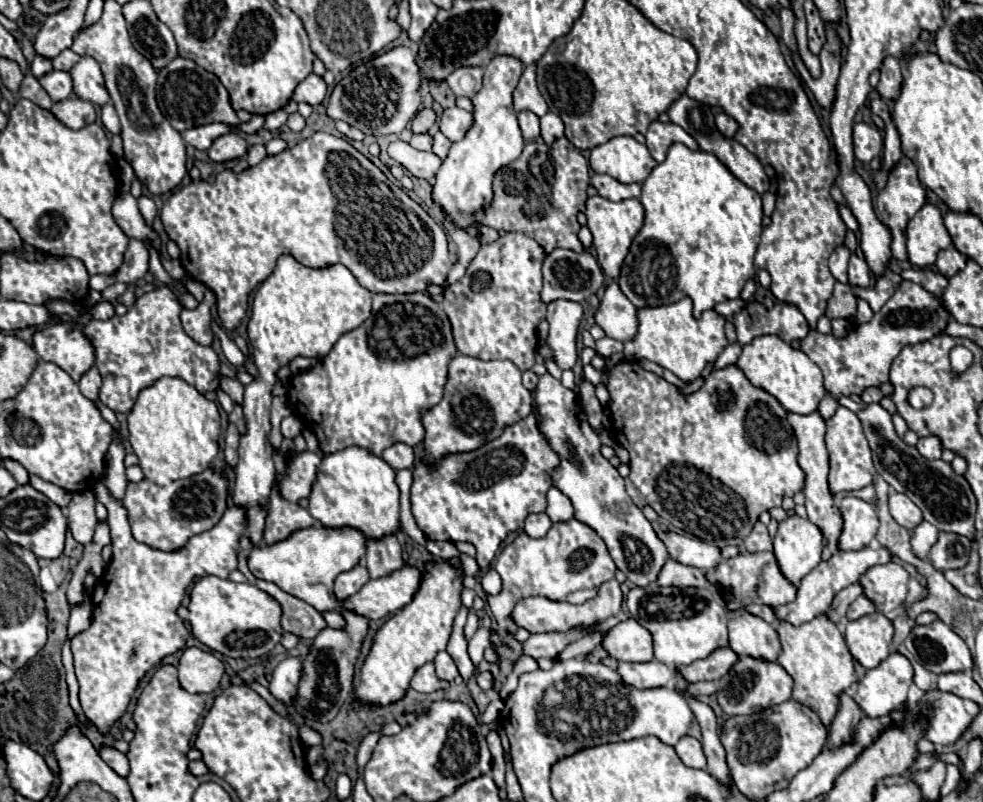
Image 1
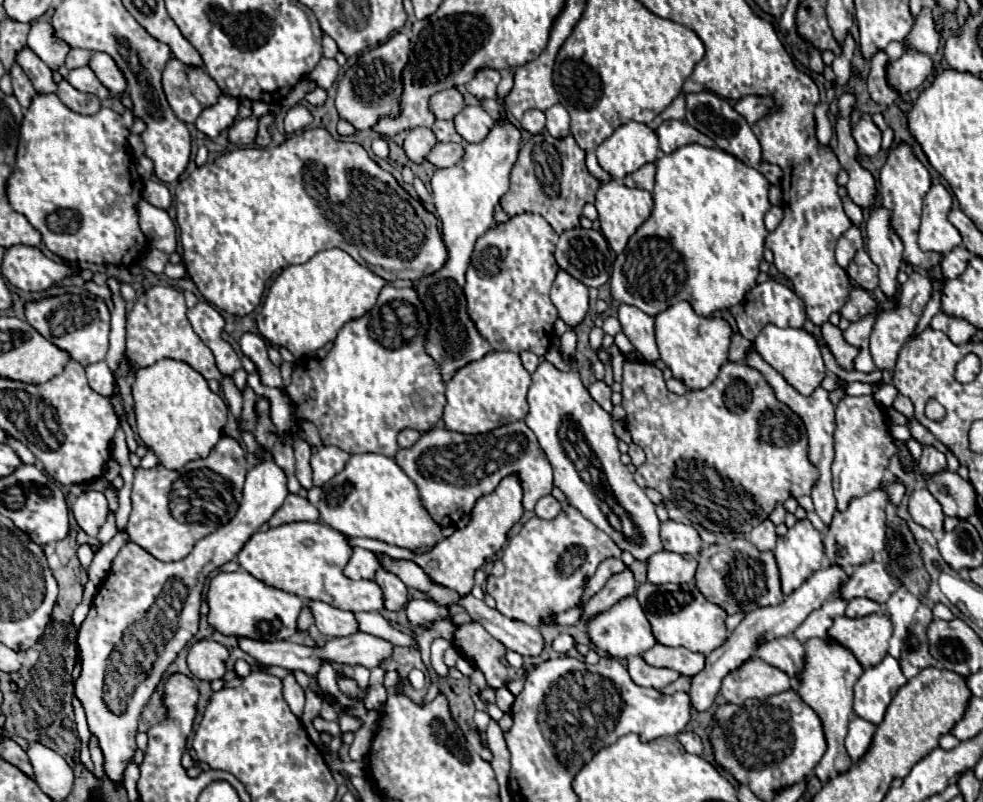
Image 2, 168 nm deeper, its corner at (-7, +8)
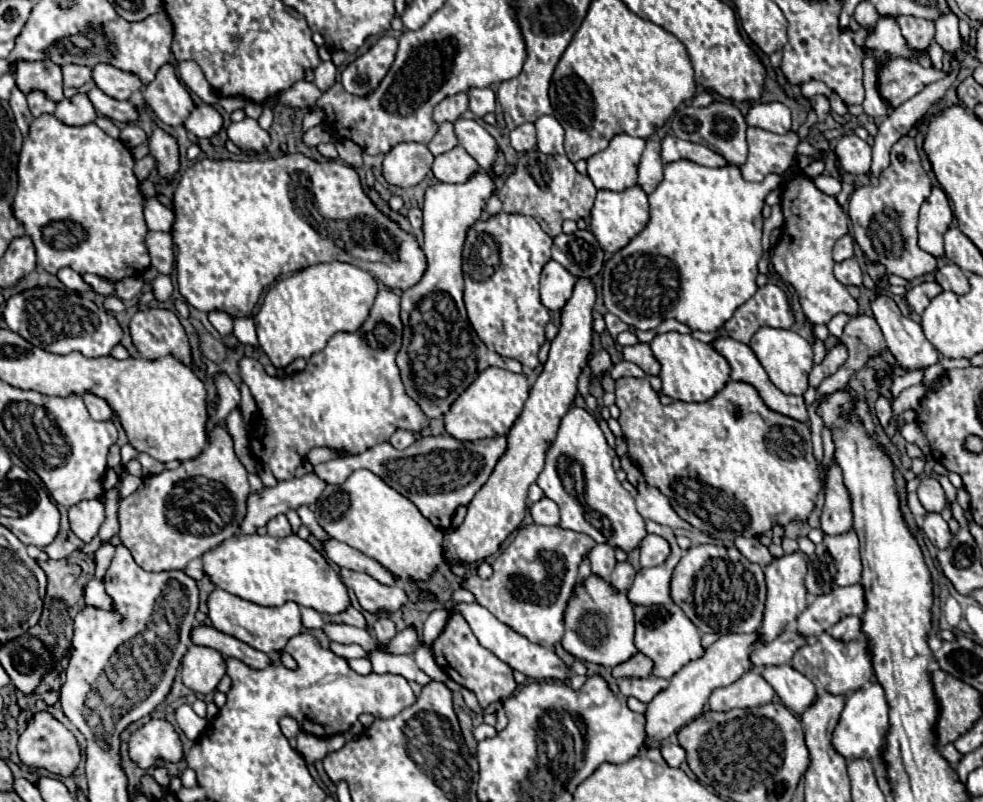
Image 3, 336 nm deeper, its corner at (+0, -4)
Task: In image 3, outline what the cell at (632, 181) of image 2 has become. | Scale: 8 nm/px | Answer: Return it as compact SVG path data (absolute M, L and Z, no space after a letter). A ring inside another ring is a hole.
M646 141L646 149L642 153L640 165L638 165L638 187L644 189L646 195L650 195L658 183L662 181L662 161L658 151L658 141Z

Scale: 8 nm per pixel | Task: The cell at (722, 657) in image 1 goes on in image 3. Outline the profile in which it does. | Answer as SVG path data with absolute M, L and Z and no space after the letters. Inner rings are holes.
M636 653L626 663L620 663L618 667L614 667L612 675L616 679L620 679L620 677L650 677L652 671L654 671L654 661L642 653Z

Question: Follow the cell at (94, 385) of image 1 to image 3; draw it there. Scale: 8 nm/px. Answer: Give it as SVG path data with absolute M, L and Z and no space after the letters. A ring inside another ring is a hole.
M84 393L82 399L84 399L84 403L86 403L86 407L88 407L90 415L92 415L92 419L96 419L96 421L108 421L112 417L112 409L110 409L110 405L102 397L98 397L94 393Z

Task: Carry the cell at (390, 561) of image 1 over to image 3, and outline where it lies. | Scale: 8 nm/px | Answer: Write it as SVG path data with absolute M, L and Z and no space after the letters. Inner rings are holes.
M380 615L380 619L374 623L374 635L380 645L386 645L396 635L396 623L388 619L388 615Z

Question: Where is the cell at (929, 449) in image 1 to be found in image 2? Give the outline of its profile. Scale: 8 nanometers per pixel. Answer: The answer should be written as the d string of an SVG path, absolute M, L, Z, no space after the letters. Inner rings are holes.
M923 447L923 455L919 459L919 473L923 477L929 475L937 475L937 471L945 471L947 469L947 461L945 455L941 451L937 451L935 447Z

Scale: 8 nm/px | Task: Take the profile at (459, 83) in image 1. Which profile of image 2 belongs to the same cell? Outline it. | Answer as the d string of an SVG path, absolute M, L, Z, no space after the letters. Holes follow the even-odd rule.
M485 69L479 71L469 83L467 83L467 91L473 93L477 99L499 99L497 95L497 85L501 81L499 71L495 69Z

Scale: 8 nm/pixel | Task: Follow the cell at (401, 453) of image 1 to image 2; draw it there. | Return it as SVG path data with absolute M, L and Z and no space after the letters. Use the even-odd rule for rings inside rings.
M403 429L397 437L397 443L399 443L399 447L411 447L419 439L419 435L421 433L415 431L415 429Z

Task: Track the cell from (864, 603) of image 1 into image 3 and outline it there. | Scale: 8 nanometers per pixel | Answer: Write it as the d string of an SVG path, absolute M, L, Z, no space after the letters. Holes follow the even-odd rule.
M844 617L832 629L830 635L840 641L852 641L862 637L862 619L860 617Z

